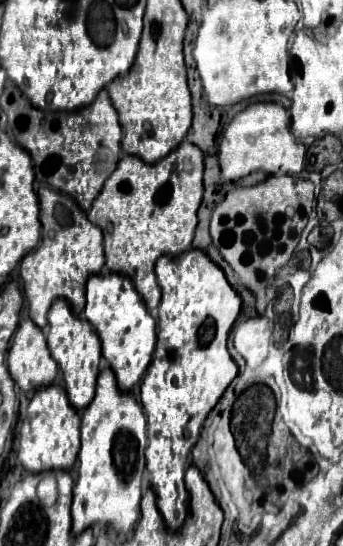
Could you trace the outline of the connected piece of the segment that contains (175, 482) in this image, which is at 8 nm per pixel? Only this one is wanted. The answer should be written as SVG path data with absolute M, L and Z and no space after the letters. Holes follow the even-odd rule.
M190 248L176 258L160 256L156 262L156 276L162 290L158 308L158 340L152 362L140 382L140 404L148 420L146 468L158 498L158 510L168 528L178 530L186 518L188 494L184 488L184 470L188 454L198 440L208 412L216 406L218 398L238 374L238 366L226 350L226 340L240 314L242 298L230 286L222 268L198 248ZM208 318L212 318L216 332L204 346L200 344L198 330Z

